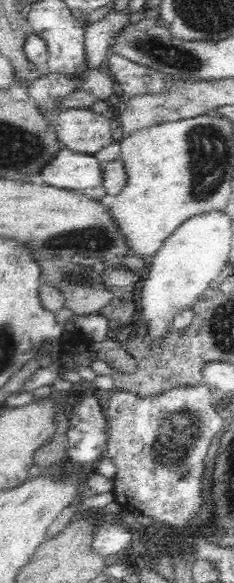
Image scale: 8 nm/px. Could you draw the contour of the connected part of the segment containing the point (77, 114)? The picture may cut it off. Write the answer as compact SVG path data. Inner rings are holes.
M90 109L59 111L51 120L66 149L90 156L115 142L110 122L111 115L97 115Z

